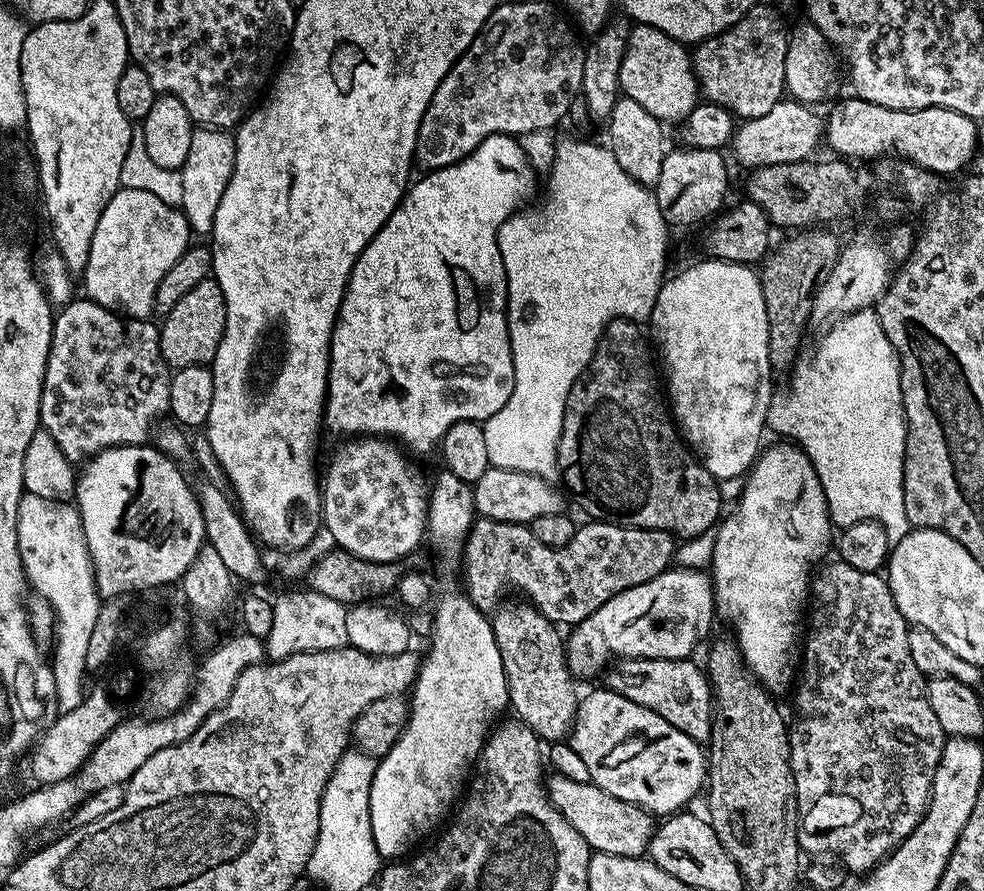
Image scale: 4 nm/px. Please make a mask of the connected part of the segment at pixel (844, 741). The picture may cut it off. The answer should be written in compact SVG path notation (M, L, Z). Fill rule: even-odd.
M834 560L828 569L821 567L810 586L810 617L806 626L806 643L802 648L802 668L804 664L804 673L802 671L798 676L798 684L800 682L801 688L796 692L796 717L791 717L790 727L788 730L788 745L790 746L790 762L792 763L792 782L795 791L798 793L798 804L800 800L800 825L794 828L796 834L796 843L800 845L805 853L813 852L813 857L816 858L832 858L828 856L837 856L846 867L852 872L860 872L859 874L867 874L892 851L896 845L902 843L912 831L915 830L916 825L920 823L921 816L924 815L926 809L930 804L930 793L932 791L932 779L934 778L934 770L940 761L940 755L944 749L944 741L946 739L942 726L938 726L938 718L934 715L934 710L930 710L930 702L928 701L928 686L926 677L923 672L918 670L918 666L914 666L914 657L910 655L910 642L908 641L908 629L910 627L908 621L905 619L901 611L898 610L897 604L894 602L893 592L888 586L887 579L875 572L868 572L857 570L854 566L850 566L841 560Z

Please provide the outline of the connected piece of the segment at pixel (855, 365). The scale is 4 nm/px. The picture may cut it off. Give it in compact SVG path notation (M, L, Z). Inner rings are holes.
M865 310L855 312L852 316L845 316L843 320L831 325L823 333L824 341L820 344L820 349L816 352L816 357L809 362L808 368L800 372L800 380L792 384L792 392L785 396L773 395L772 405L768 408L767 427L777 432L777 437L787 438L803 448L804 453L810 458L818 478L822 482L822 490L826 494L828 502L828 516L832 519L833 525L837 529L843 530L854 526L858 522L867 520L877 520L884 525L888 533L900 534L905 531L906 521L904 518L904 451L906 450L906 438L908 437L908 425L904 422L904 403L902 402L902 390L900 389L900 359L896 356L894 346L890 346L890 338L882 330L878 322L875 311Z

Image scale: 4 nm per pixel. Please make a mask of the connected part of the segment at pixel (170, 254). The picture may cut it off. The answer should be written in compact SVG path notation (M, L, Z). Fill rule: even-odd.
M121 187L106 202L106 210L102 210L102 218L98 218L98 227L94 229L94 242L90 242L90 258L86 262L82 279L87 299L98 306L109 308L125 318L147 320L153 315L154 301L158 282L182 258L182 254L190 247L190 229L188 218L179 207L172 207L162 199L155 197L144 189Z

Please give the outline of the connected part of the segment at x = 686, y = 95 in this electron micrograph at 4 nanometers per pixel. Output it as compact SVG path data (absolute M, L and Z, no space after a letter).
M636 24L628 39L626 54L622 58L620 90L623 95L628 96L634 102L638 102L638 106L650 110L650 114L654 114L654 118L658 118L661 122L669 122L668 120L685 121L696 108L702 96L700 85L696 79L696 69L692 66L692 56L689 49L681 44L679 40L667 36L662 30L645 24Z

